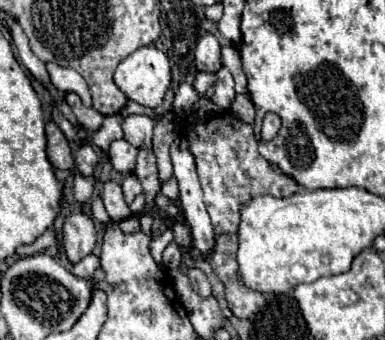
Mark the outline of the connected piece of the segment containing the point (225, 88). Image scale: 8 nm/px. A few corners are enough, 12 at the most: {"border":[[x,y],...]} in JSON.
{"border":[[226,66],[216,72],[218,108],[228,110],[236,98],[232,74]]}

